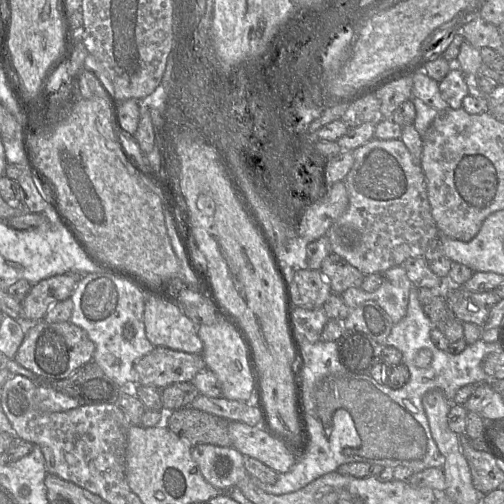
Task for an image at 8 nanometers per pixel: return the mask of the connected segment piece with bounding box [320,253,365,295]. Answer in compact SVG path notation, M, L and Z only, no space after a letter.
M331 253L322 262L321 274L332 292L341 295L351 287L361 287L365 275L340 256Z

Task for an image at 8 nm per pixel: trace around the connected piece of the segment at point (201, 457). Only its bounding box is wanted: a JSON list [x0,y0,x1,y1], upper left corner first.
[191,444,247,491]

